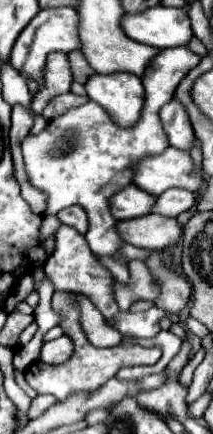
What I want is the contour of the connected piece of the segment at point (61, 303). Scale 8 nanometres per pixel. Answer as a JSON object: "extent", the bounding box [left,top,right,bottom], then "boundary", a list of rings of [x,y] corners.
{"extent":[25,292,161,400],"boundary":[[[55,292],[53,294],[53,308],[63,314],[65,320],[61,322],[61,328],[67,330],[67,334],[73,334],[75,352],[73,352],[73,356],[65,364],[49,366],[49,364],[37,362],[37,364],[31,366],[31,372],[25,372],[25,378],[27,378],[29,386],[37,394],[53,394],[57,400],[65,400],[71,392],[77,392],[77,390],[95,392],[97,388],[101,388],[101,384],[105,384],[109,378],[113,378],[121,366],[155,364],[161,358],[161,348],[157,348],[157,346],[153,346],[153,348],[141,348],[141,346],[95,348],[95,346],[91,346],[87,342],[85,334],[83,334],[81,326],[79,326],[79,314],[77,314],[77,308],[75,308],[73,300],[69,300],[69,292]]]}

